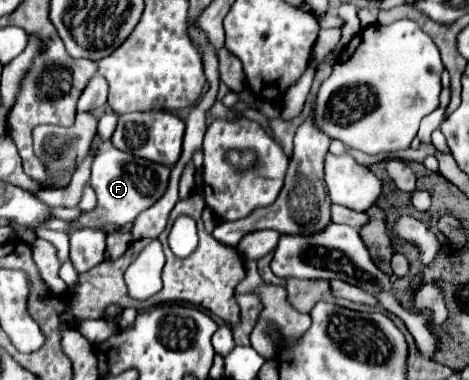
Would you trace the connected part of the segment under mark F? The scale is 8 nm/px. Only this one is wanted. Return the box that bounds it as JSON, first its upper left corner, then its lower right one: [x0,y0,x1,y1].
[78,134,170,228]

